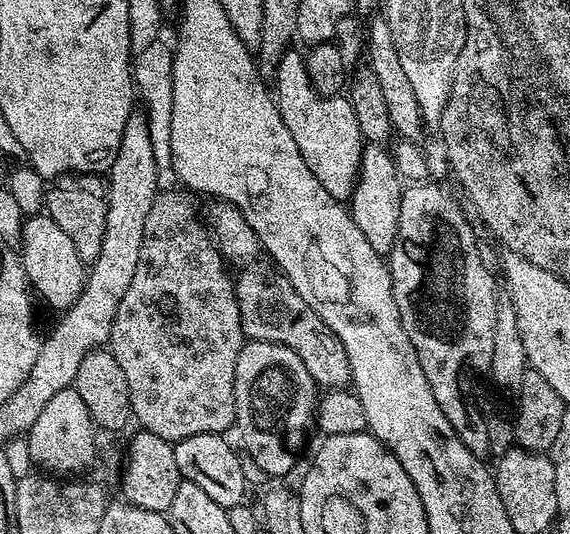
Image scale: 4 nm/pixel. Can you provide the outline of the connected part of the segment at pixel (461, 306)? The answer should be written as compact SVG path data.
M414 183L401 193L397 241L387 254L393 297L395 306L399 306L403 330L407 330L411 346L415 346L415 354L419 354L419 366L423 366L423 375L431 385L435 402L439 402L439 410L447 414L447 422L451 422L455 434L459 434L463 446L467 446L471 454L485 458L490 455L486 417L481 416L473 401L473 388L469 385L469 379L473 372L484 373L491 362L491 350L495 346L499 284L498 281L497 284L493 281L493 276L477 249L477 236L473 233L460 202L443 185L431 183Z

